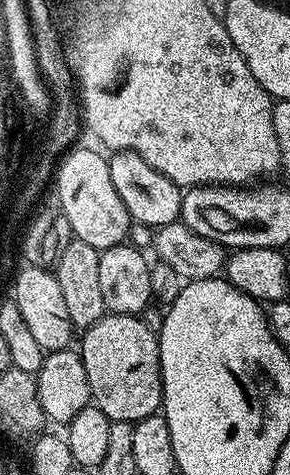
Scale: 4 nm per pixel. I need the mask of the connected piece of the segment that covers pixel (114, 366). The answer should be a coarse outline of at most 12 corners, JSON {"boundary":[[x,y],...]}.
{"boundary":[[106,313],[81,337],[93,406],[133,424],[161,408],[158,337]]}

